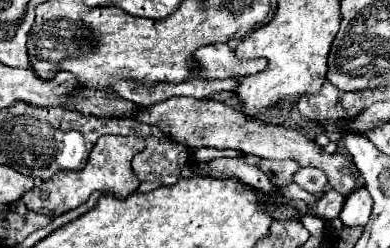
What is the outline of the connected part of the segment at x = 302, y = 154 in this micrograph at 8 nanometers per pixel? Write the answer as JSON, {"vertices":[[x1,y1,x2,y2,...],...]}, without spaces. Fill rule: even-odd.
{"vertices":[[169,98,155,106,143,108,141,112,135,114,135,118,141,122,155,124,155,126,163,128,173,140,179,140,179,144,183,144,191,150,197,150,201,146,219,148,219,150,233,148,233,150,243,150,243,152,259,156,259,158,271,158,271,160,287,160,289,158,301,166,319,168,327,174,329,186,345,196,349,192,365,186,363,176,359,174,359,170,355,168,353,160,347,154,341,154,341,152,327,154,321,146,317,146,311,138,307,138,299,130,267,128,265,124,255,124,255,120,251,120,251,124,243,124,243,120,239,120,239,112,235,112,235,108,231,108,227,104,197,100,197,98]]}

